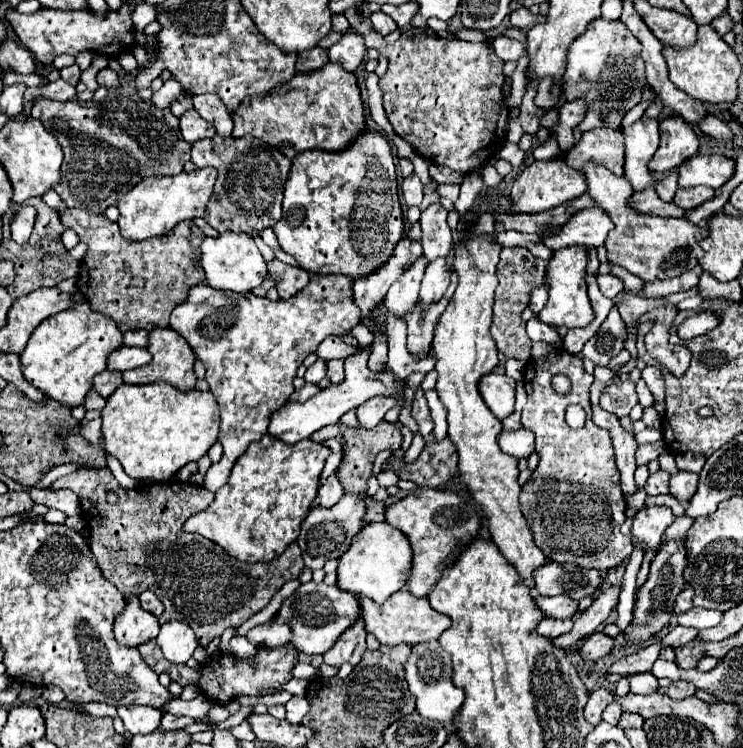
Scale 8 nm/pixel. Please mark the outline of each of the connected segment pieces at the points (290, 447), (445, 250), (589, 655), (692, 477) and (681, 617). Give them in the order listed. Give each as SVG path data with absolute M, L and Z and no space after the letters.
M270 434L252 442L236 460L228 482L216 492L214 502L184 522L184 532L200 534L222 546L242 562L270 562L298 538L302 518L308 514L330 450L318 442L286 444Z
M430 204L420 218L422 226L422 246L424 246L424 256L428 260L440 258L440 256L450 256L452 252L452 230L446 222L446 208L442 204Z
M594 632L582 646L580 646L580 656L584 660L600 660L604 656L608 656L614 648L614 640L610 636L606 636L604 632Z
M680 470L676 476L670 478L670 494L682 504L686 504L694 496L696 486L698 486L698 474L694 472Z
M690 608L682 614L678 614L676 618L678 618L680 626L692 626L696 630L702 630L702 628L716 626L722 620L722 612L706 610L706 608Z

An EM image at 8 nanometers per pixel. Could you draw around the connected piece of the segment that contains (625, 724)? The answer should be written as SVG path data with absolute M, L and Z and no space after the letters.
M624 712L620 722L618 722L618 726L622 730L626 730L626 728L642 728L642 724L644 724L644 718L640 714L630 714L630 712Z

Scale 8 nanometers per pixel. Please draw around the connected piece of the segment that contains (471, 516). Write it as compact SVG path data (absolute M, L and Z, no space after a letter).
M418 488L406 498L388 506L386 522L402 530L412 544L414 562L406 588L418 598L426 598L434 590L436 582L442 576L442 570L448 566L448 560L454 562L458 554L478 538L480 530L480 514L472 504L464 502L454 492L434 488Z

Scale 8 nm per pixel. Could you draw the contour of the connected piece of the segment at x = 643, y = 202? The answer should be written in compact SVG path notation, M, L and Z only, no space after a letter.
M654 188L634 192L630 196L630 208L634 208L640 214L652 214L652 216L670 216L670 218L684 218L684 210L674 206L674 202L662 202Z

